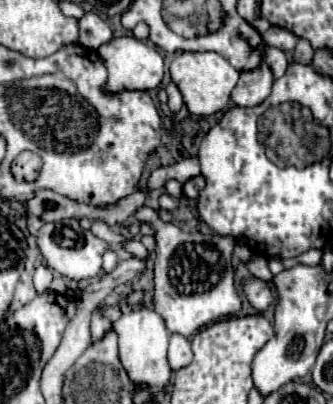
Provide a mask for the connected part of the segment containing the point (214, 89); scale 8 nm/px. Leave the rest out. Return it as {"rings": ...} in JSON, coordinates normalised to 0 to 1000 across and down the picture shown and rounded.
{"rings":[[[541,129],[523,139],[523,149],[511,158],[511,188],[517,188],[523,208],[541,218],[553,257],[571,272],[571,282],[637,287],[661,272],[673,272],[673,262],[685,257],[691,233],[715,208],[721,178],[709,168],[697,168],[685,158],[685,149],[673,149],[649,129]]]}

